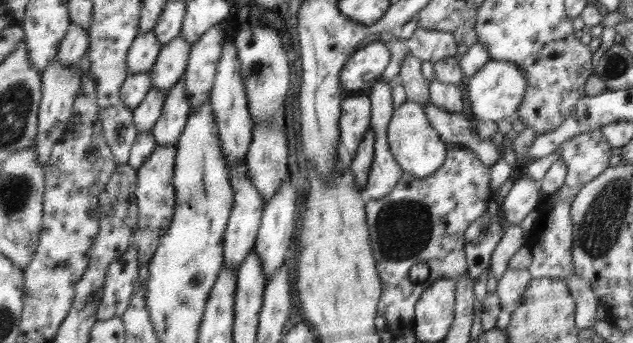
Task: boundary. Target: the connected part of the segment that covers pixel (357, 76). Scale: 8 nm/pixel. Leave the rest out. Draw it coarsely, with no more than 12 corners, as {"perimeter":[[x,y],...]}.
{"perimeter":[[374,41],[352,55],[345,90],[369,89],[390,62],[390,44]]}

